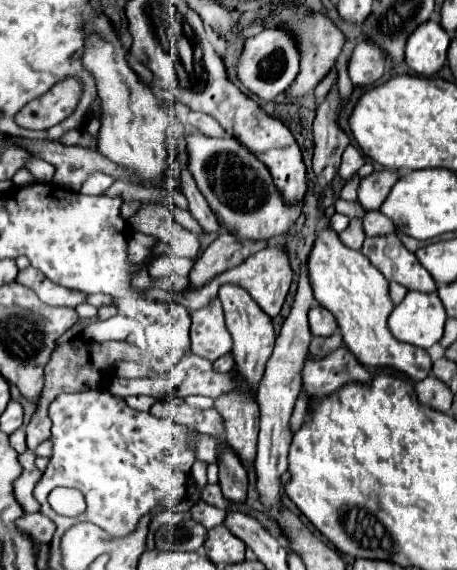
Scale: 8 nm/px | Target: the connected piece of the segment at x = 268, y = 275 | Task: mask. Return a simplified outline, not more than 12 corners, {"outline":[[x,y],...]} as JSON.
{"outline":[[267,246],[215,278],[245,284],[269,318],[281,312],[293,270]]}

